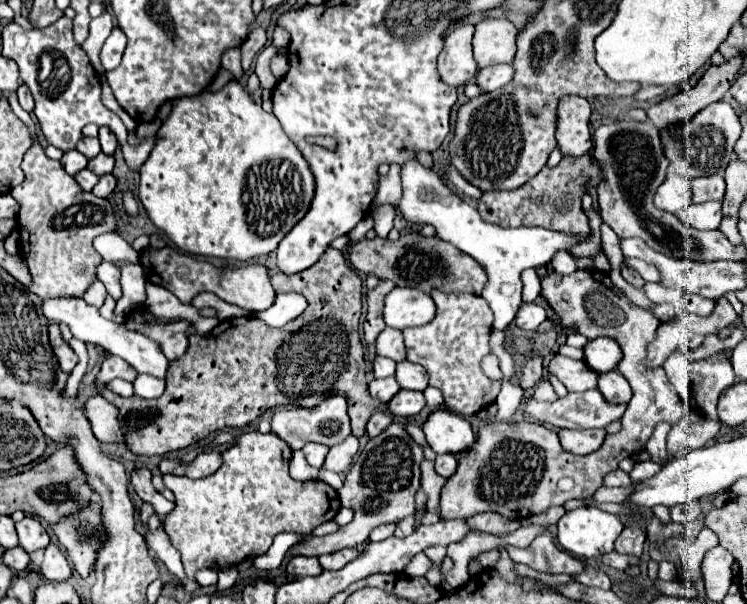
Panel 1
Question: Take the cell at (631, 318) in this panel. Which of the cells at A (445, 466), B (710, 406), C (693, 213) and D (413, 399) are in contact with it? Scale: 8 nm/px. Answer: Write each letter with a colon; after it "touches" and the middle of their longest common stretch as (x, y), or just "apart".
A: touches (454, 472)
B: touches (692, 391)
C: apart
D: apart

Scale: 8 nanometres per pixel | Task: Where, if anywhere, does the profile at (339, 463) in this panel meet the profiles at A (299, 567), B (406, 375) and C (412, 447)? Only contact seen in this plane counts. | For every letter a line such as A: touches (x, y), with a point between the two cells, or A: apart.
A: apart
B: apart
C: touches (351, 465)

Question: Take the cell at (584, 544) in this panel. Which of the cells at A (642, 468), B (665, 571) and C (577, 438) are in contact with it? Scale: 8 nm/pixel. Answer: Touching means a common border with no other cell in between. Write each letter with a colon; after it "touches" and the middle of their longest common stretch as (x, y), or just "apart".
A: apart
B: apart
C: apart

